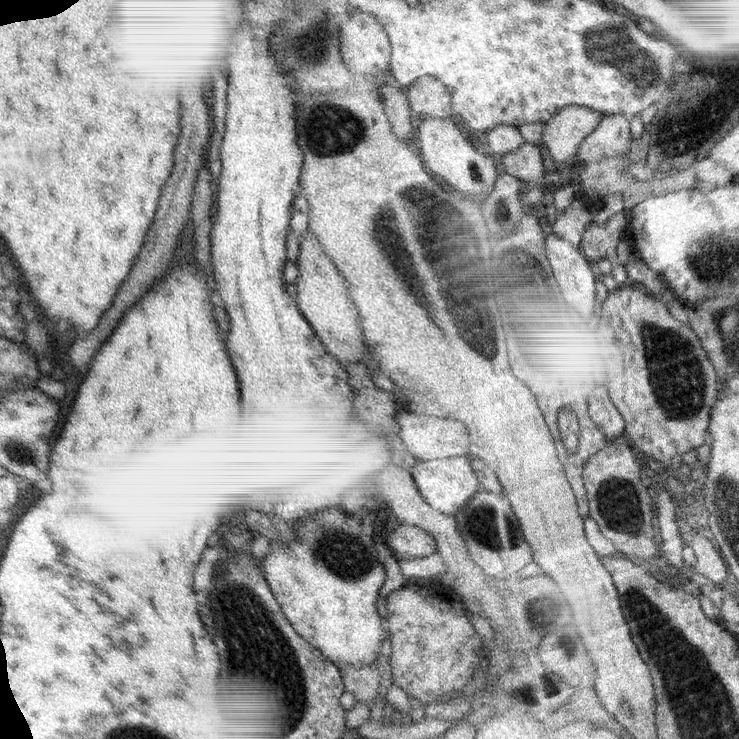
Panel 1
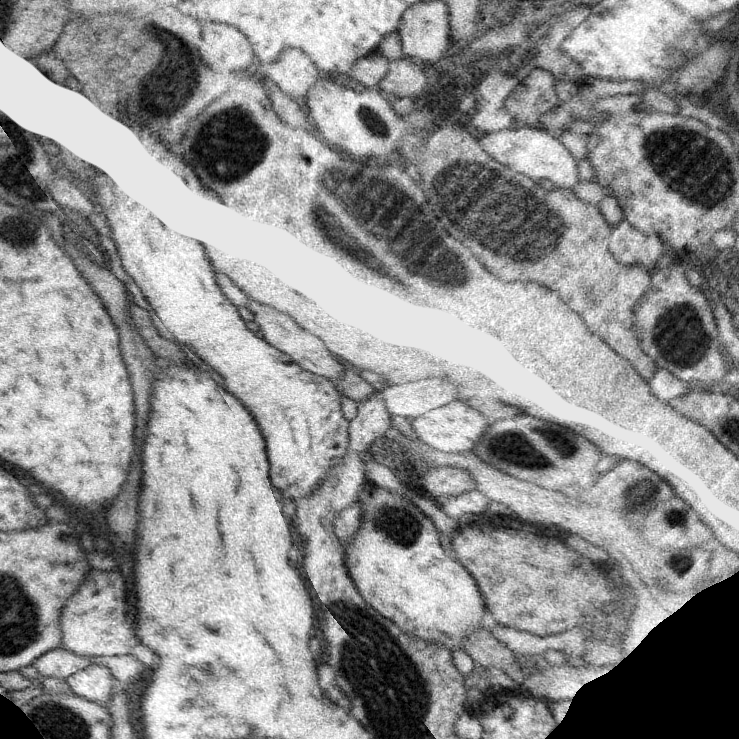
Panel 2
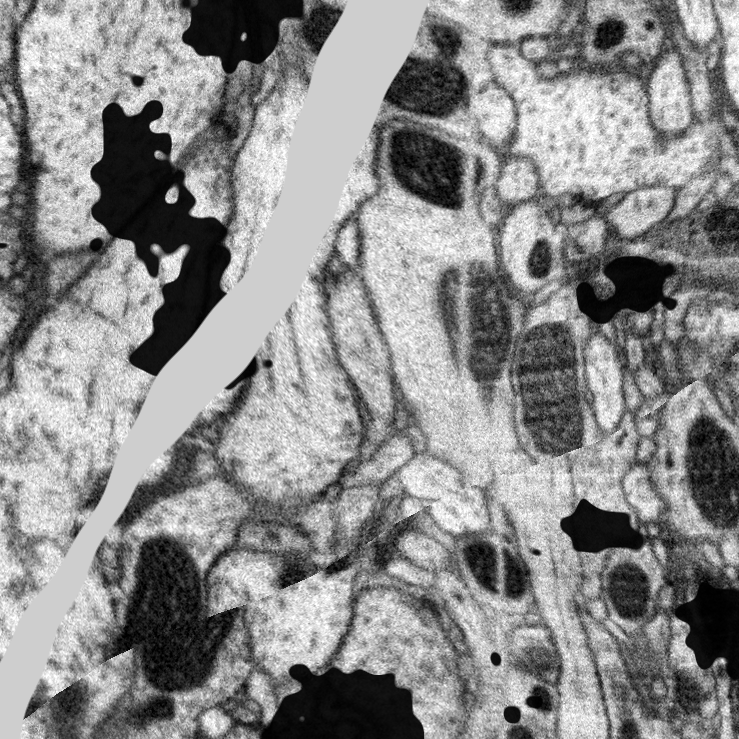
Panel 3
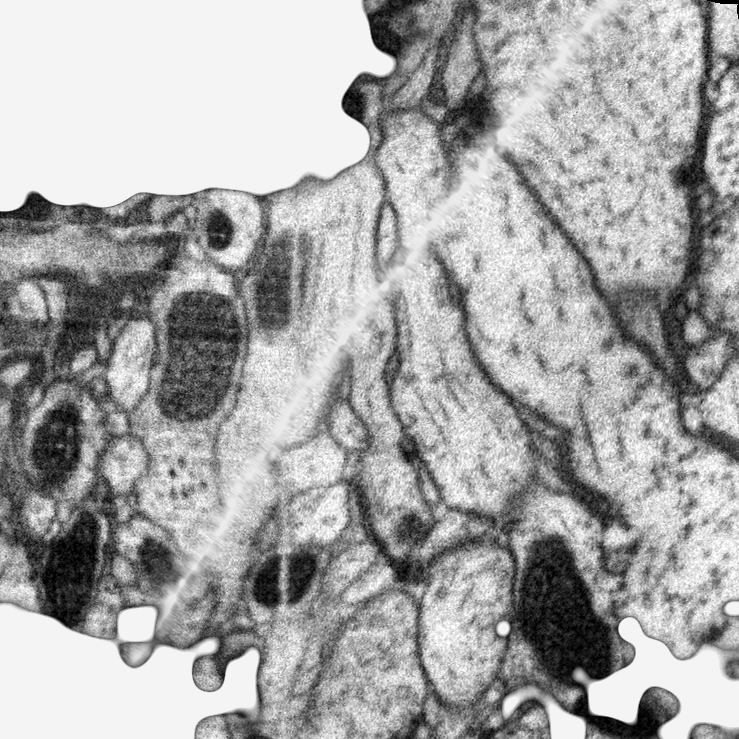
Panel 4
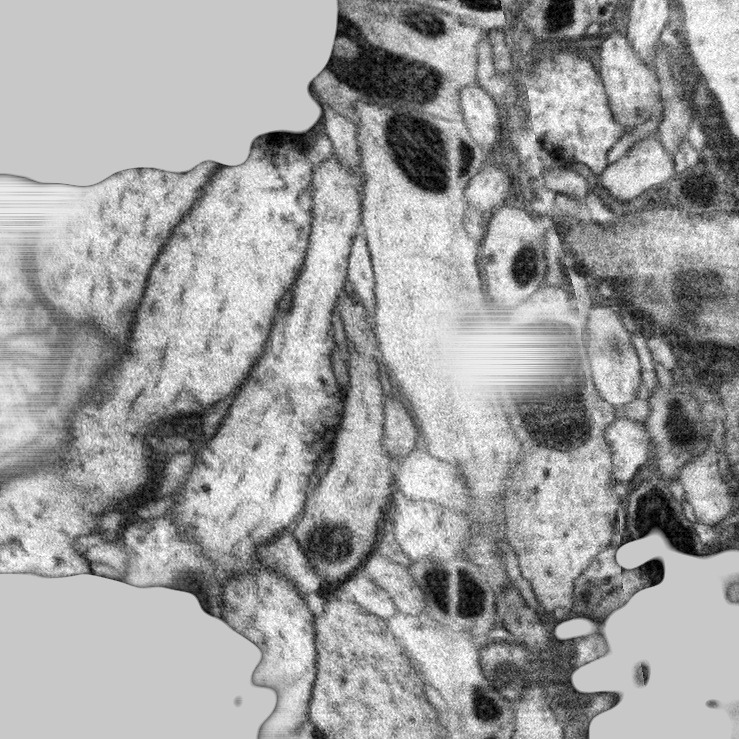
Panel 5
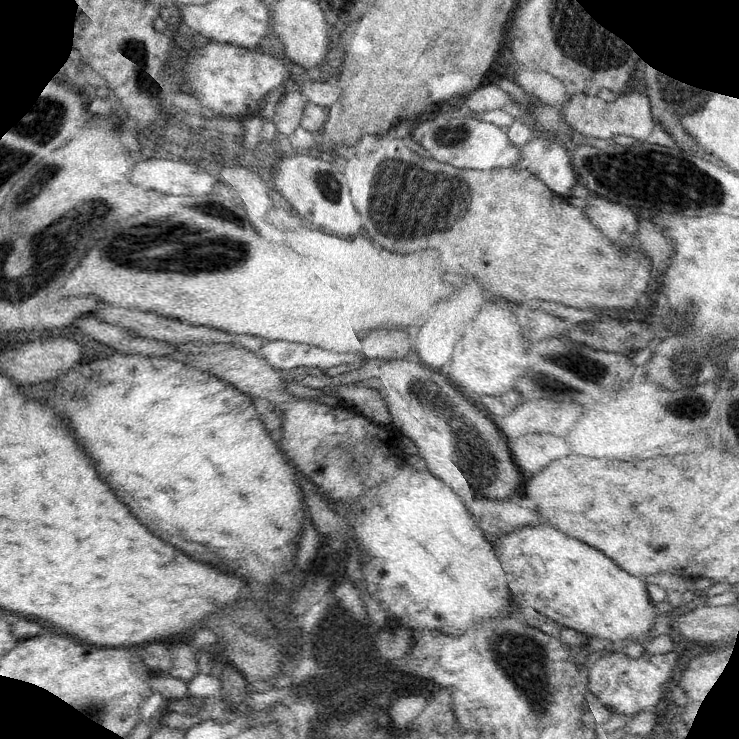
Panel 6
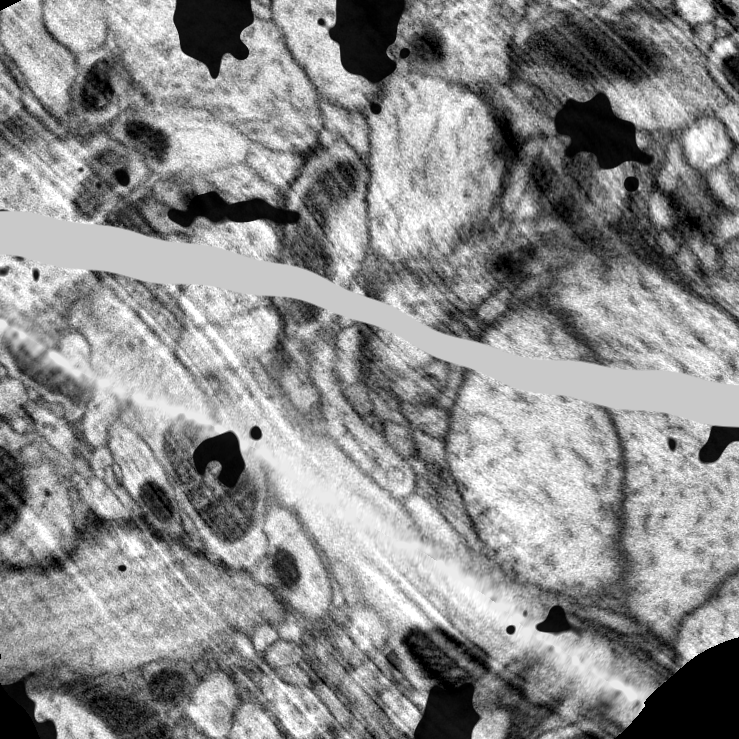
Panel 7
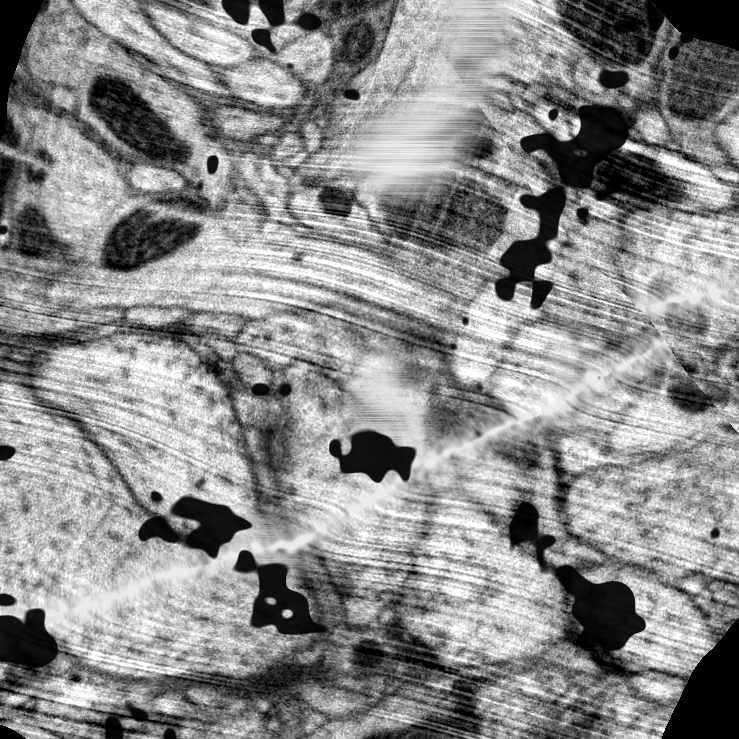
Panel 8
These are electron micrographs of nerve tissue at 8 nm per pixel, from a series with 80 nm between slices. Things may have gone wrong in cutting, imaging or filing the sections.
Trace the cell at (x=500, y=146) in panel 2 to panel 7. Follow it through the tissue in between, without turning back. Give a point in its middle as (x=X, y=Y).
(x=143, y=479)

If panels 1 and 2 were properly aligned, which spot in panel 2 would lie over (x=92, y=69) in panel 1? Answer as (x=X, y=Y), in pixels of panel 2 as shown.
(x=4, y=293)

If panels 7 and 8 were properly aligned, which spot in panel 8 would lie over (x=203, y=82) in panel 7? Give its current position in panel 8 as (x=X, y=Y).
(x=700, y=475)

